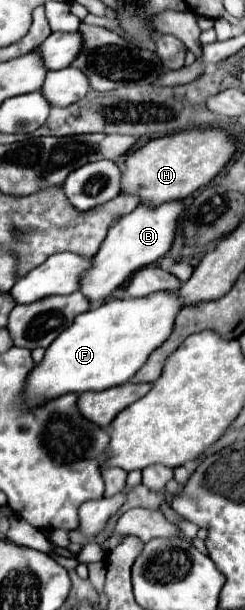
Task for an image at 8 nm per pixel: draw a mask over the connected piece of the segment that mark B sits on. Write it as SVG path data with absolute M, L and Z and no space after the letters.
M172 200L164 202L160 206L148 206L148 204L138 204L138 208L126 216L122 216L108 232L102 248L94 256L94 266L90 272L82 276L82 288L80 292L88 296L88 300L102 302L108 298L118 286L122 286L134 272L136 268L144 268L158 258L162 258L174 242L176 236L176 226L178 218L184 212L184 202L182 200Z

